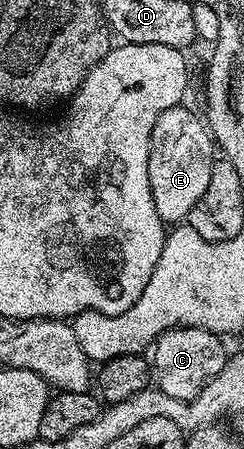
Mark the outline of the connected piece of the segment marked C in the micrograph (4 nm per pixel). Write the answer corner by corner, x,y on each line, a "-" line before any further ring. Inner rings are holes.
169,328
151,348
151,376
157,391
176,400
193,400
223,370
226,342
220,335
201,328

